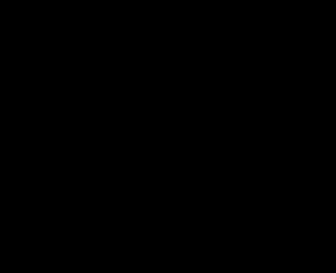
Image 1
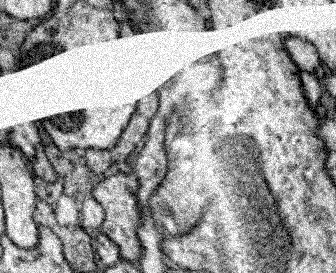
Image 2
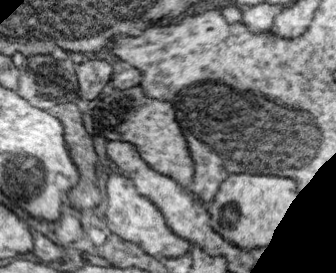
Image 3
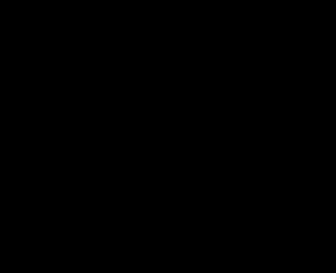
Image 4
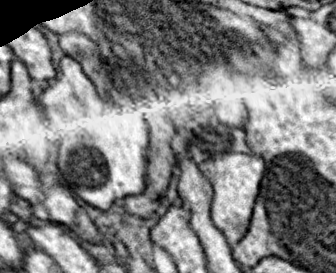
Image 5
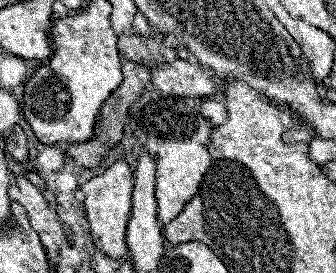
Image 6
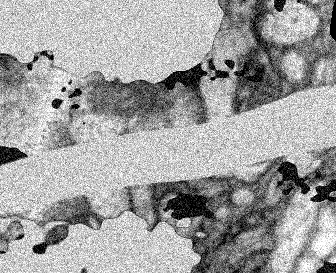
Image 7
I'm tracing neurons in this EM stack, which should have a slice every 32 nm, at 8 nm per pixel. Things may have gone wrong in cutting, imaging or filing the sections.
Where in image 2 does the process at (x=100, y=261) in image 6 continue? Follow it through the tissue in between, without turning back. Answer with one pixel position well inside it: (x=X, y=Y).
(x=109, y=252)

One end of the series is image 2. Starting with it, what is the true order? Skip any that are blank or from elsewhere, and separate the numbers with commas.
2, 5, 3, 7, 6

